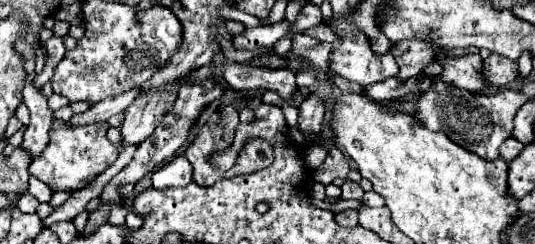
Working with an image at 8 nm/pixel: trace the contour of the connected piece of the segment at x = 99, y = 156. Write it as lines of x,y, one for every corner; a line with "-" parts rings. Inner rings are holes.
54,123
50,133
50,143
44,149
44,153
32,161
30,175
46,183
52,191
80,189
86,179
106,171
118,157
118,149
106,137
108,129
110,129
108,123
86,125
84,129
68,129
62,123

